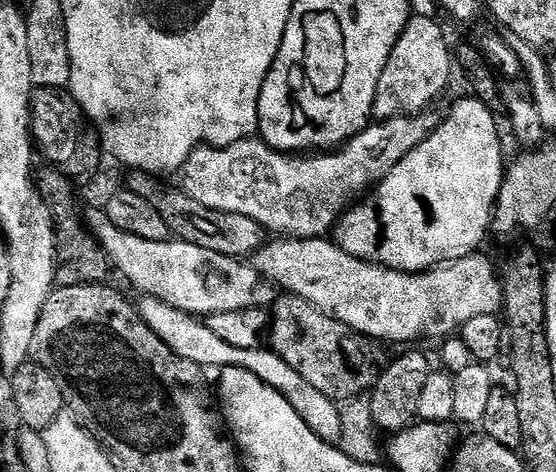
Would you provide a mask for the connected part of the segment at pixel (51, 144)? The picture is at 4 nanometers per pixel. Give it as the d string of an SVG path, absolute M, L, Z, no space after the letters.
M34 88L29 101L29 124L36 148L50 157L50 162L61 163L66 157L63 171L78 186L85 185L97 173L103 150L100 140L95 139L93 122L86 117L81 106L68 92L59 89Z

